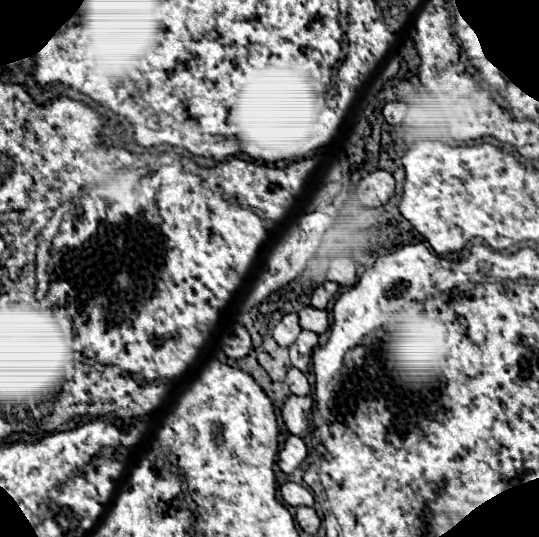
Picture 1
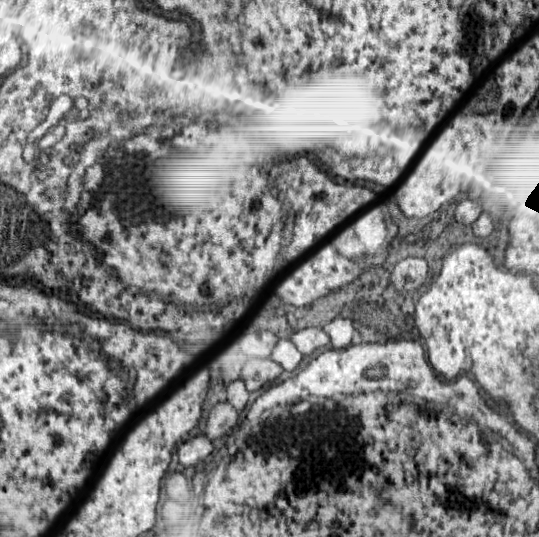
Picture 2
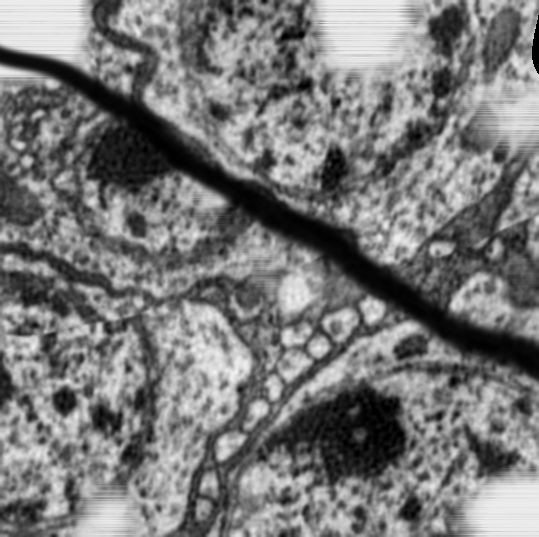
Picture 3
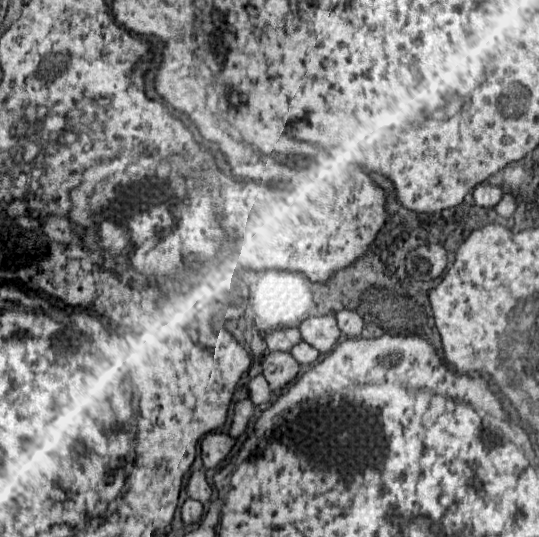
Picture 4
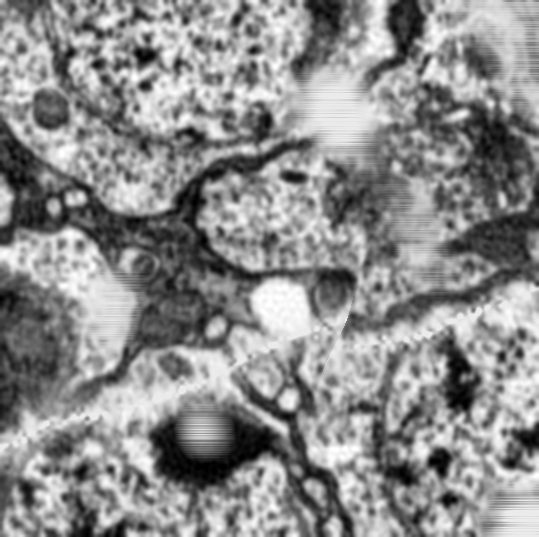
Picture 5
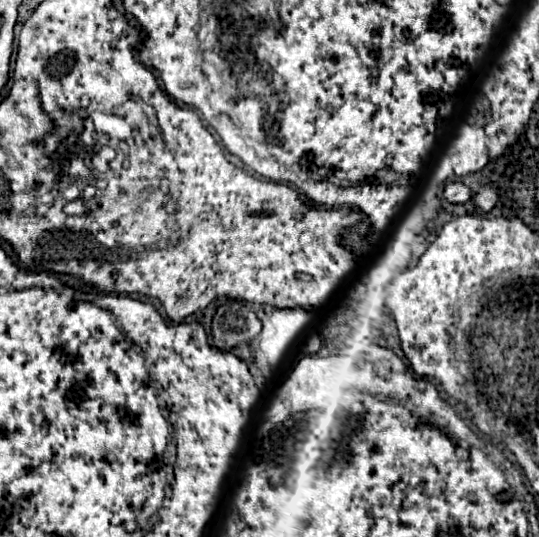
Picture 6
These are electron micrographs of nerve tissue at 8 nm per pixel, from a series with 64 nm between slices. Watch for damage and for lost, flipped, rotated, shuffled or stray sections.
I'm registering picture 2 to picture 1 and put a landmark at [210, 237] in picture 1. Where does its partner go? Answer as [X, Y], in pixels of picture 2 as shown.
[249, 210]

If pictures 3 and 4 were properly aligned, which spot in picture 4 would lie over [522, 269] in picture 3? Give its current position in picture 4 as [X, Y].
[529, 228]

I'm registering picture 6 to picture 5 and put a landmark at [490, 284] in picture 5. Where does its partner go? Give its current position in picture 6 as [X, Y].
[62, 284]

